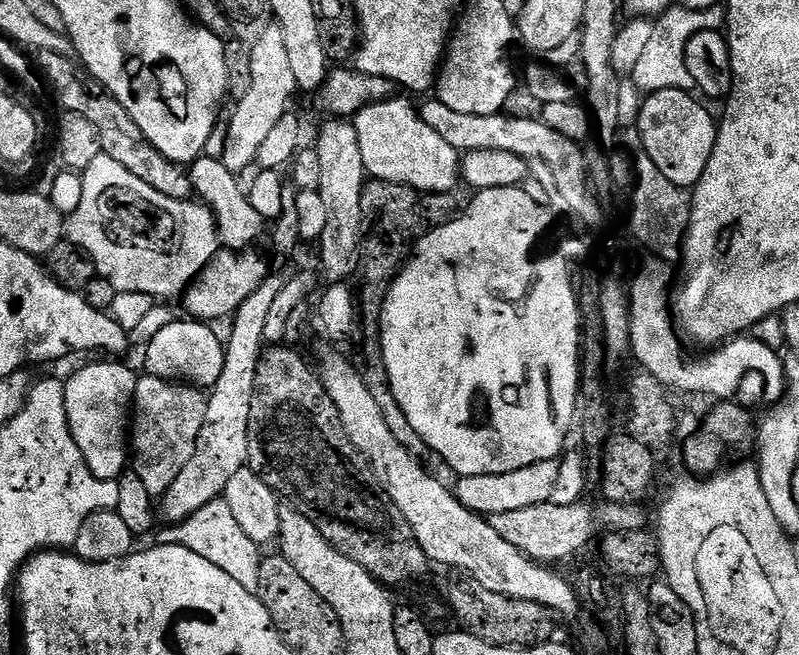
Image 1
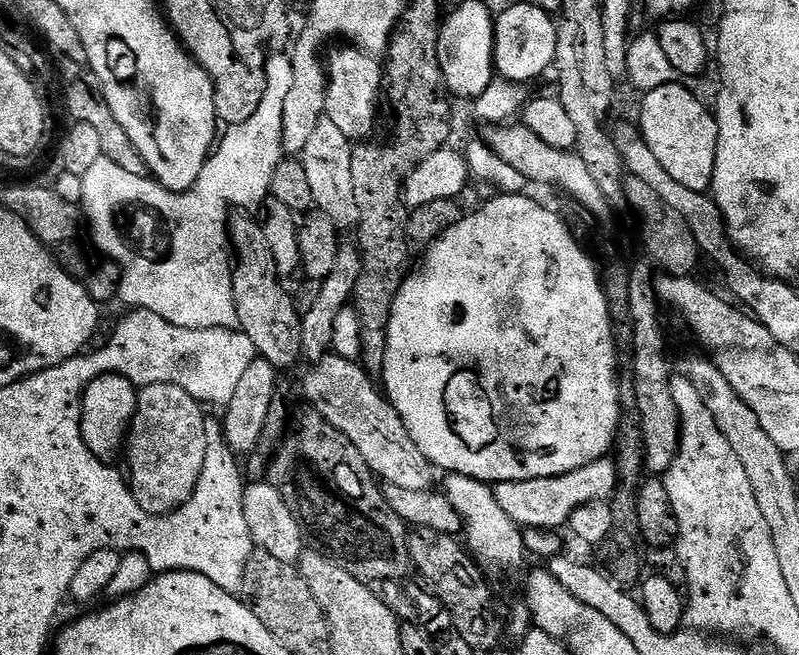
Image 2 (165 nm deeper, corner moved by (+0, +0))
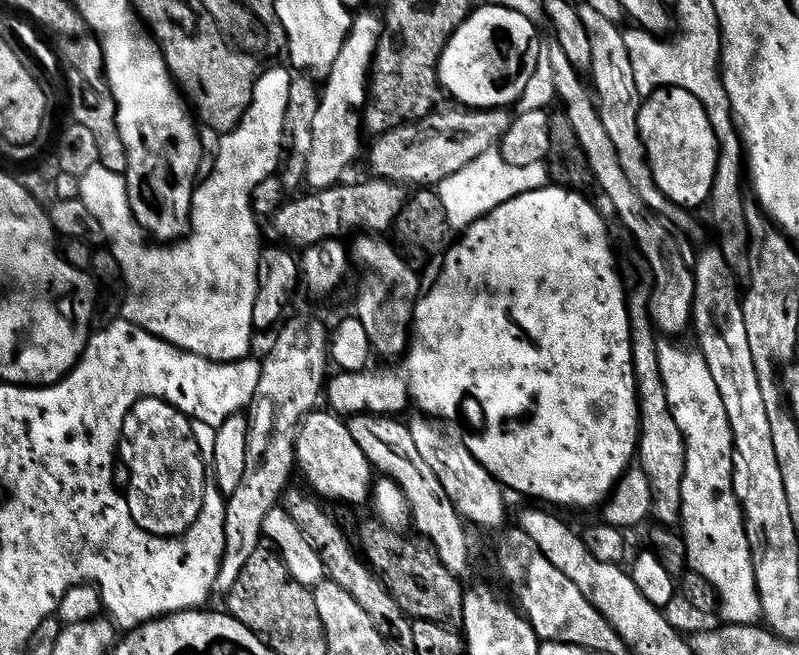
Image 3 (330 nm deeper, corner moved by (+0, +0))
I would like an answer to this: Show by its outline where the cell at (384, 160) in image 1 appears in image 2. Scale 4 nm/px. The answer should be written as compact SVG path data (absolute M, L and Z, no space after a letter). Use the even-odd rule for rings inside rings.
M344 46L326 60L324 115L351 142L364 142L376 128L376 103L382 100L382 64L375 55L355 46Z

